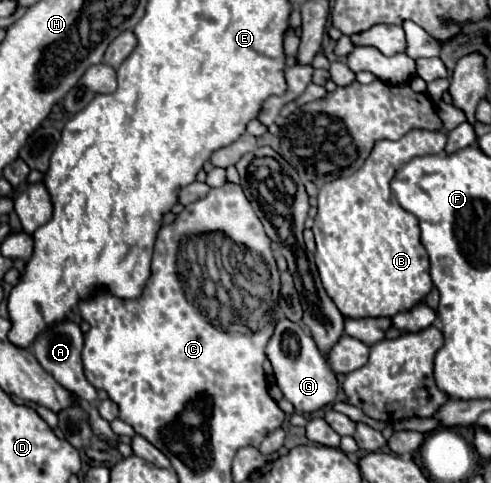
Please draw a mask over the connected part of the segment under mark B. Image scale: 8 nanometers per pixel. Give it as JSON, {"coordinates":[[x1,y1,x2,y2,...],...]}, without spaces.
{"coordinates":[[412,129,398,141,378,141,366,159,366,163,350,177,340,177,320,187,318,191,318,215,314,217,316,235,316,267,322,285,330,299,336,303,340,313,348,319,364,317,394,317,396,313,412,309,420,303,432,289,430,279,430,259,420,241,418,219,400,207,396,201,390,181,396,177,404,163,410,163,420,155,440,155,444,153,446,133]]}

